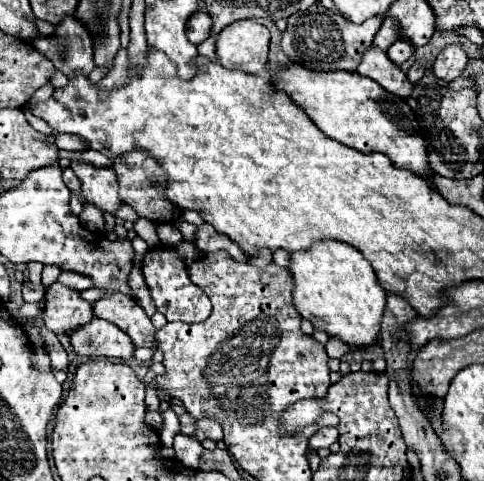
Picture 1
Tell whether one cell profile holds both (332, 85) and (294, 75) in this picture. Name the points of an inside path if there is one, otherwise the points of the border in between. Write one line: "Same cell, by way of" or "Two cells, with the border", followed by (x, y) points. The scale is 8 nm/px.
Same cell, by way of (312, 88)

